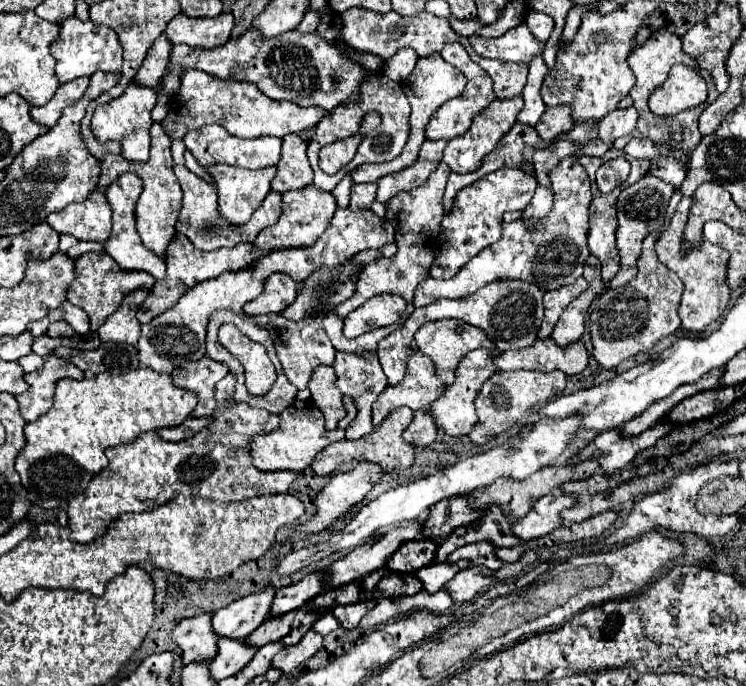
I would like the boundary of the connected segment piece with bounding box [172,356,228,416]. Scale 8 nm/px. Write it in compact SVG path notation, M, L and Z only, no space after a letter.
M204 356L198 362L188 362L184 368L176 368L172 372L172 382L176 388L196 392L198 404L194 416L212 416L212 412L216 410L216 382L226 374L228 370L222 364L216 364L214 360L208 360Z

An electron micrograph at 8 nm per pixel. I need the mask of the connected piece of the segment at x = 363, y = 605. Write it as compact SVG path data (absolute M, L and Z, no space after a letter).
M368 600L368 602L360 602L360 604L350 604L348 608L334 608L334 610L332 610L332 616L340 622L342 628L352 630L352 628L358 626L360 618L362 618L368 610L374 608L374 604L376 604L374 600Z

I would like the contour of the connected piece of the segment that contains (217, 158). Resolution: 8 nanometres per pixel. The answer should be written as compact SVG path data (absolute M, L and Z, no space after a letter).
M206 124L198 130L188 132L188 136L184 136L184 144L202 166L228 164L228 166L238 166L238 168L246 168L246 170L260 170L260 168L276 166L280 160L280 148L282 148L280 138L260 136L260 138L252 138L252 140L242 140L242 138L228 134L218 124Z

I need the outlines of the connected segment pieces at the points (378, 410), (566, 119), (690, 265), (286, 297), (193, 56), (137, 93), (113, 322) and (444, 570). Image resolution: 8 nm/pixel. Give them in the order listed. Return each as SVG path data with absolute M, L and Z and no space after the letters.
M422 352L408 360L406 378L396 386L386 386L386 390L372 404L372 422L378 426L392 410L408 406L412 410L430 408L434 400L444 392L444 382L434 372L434 362Z
M548 108L536 124L536 132L544 136L544 140L552 140L564 132L572 130L572 116L568 116L568 108Z
M684 196L680 200L666 232L662 232L660 240L656 242L656 254L658 254L660 262L666 264L672 272L676 272L680 276L680 280L684 282L684 286L686 286L686 290L682 294L682 304L680 304L682 328L692 330L692 332L700 332L710 322L718 320L724 314L724 310L728 308L730 286L726 282L726 270L728 270L730 254L724 248L710 244L704 236L702 236L698 246L688 246L686 244L684 228L686 228L686 222L688 222L690 206L692 206L692 198Z
M270 276L268 284L264 284L264 296L258 296L256 300L248 302L244 306L244 312L250 316L258 314L272 314L272 312L282 312L286 306L294 302L298 294L296 282L290 276Z
M254 26L248 28L242 36L230 38L224 46L202 50L186 44L174 46L172 60L168 72L164 76L164 90L170 96L178 92L178 80L184 70L196 68L204 70L214 78L234 78L256 84L266 96L272 100L286 100L298 106L320 106L320 108L336 108L346 102L360 100L360 86L364 80L372 76L364 66L350 62L336 46L326 42L320 34L302 34L296 30L284 32L276 38L262 36Z
M132 80L120 98L112 100L110 104L96 106L94 116L92 116L92 132L100 142L118 140L122 144L124 158L146 162L148 152L150 152L150 136L148 136L150 126L152 126L150 112L154 106L156 106L156 90L144 88L142 84L136 84L136 80Z
M140 288L140 290L134 290L128 298L124 298L122 306L98 330L100 340L136 344L140 336L140 322L136 320L136 312L146 296L148 296L148 290Z
M460 560L460 564L432 564L428 568L420 568L416 574L416 578L422 582L422 590L426 590L428 594L436 594L438 590L442 590L442 586L452 580L452 576L460 570L464 570L464 560Z

